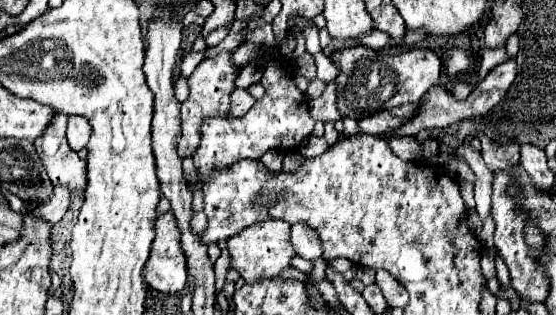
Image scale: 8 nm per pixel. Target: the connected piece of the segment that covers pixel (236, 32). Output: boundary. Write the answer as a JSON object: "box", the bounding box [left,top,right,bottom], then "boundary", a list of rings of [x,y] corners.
{"box":[205,19,247,58],"boundary":[[[235,19],[227,37],[216,47],[207,48],[205,56],[213,58],[215,55],[218,55],[223,51],[232,51],[244,41],[246,31],[247,23],[245,21]]]}

